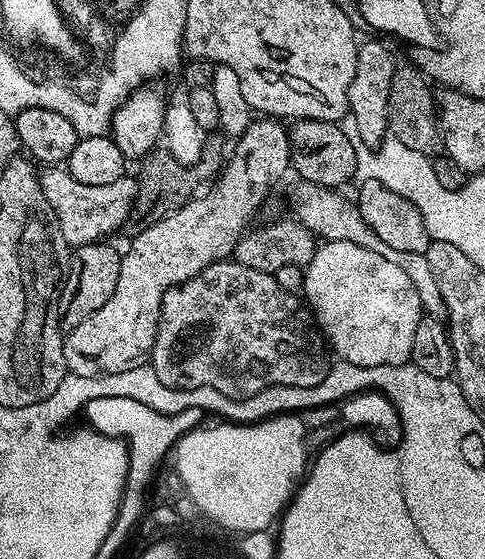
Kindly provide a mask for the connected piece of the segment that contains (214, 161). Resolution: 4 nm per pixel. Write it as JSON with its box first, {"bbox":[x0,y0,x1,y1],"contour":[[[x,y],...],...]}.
{"bbox":[124,144,224,235],"contour":[[[206,144],[198,162],[185,166],[169,154],[165,148],[155,148],[137,163],[138,174],[136,181],[138,191],[134,197],[134,204],[130,208],[130,217],[126,219],[124,227],[127,235],[138,234],[144,228],[164,220],[172,212],[176,212],[184,203],[195,197],[198,185],[205,178],[213,179],[221,171],[224,165],[224,154],[217,150],[212,144]]]}

